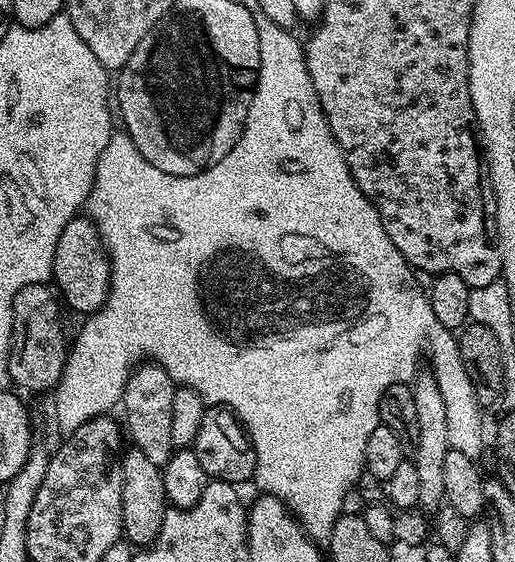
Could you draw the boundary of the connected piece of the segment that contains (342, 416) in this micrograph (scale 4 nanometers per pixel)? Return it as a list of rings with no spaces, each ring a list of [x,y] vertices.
[[[260,17],[256,26],[260,44],[260,72],[252,94],[250,111],[244,120],[244,130],[238,143],[234,143],[234,147],[230,147],[228,154],[218,163],[194,175],[170,175],[166,171],[158,171],[154,163],[147,161],[127,133],[113,132],[110,143],[106,143],[106,151],[102,151],[98,159],[94,183],[86,202],[86,213],[95,221],[108,260],[112,262],[108,298],[97,313],[87,314],[83,318],[84,326],[77,331],[73,341],[71,338],[68,358],[60,382],[54,390],[56,402],[52,409],[56,412],[56,425],[61,429],[61,434],[78,431],[78,427],[82,427],[82,423],[86,423],[91,417],[107,414],[115,405],[117,408],[123,402],[124,388],[137,365],[147,361],[158,364],[177,386],[198,391],[209,406],[230,409],[236,414],[256,452],[254,485],[260,488],[261,494],[280,500],[296,517],[308,537],[317,543],[324,543],[327,542],[334,523],[345,512],[344,496],[353,492],[360,474],[365,472],[366,443],[374,427],[381,425],[380,400],[386,387],[409,384],[418,372],[416,364],[424,352],[428,352],[428,357],[432,360],[431,368],[435,370],[442,399],[446,399],[450,449],[479,458],[484,449],[484,417],[480,414],[482,404],[476,397],[476,386],[472,384],[459,353],[457,334],[442,327],[438,319],[434,319],[425,286],[416,282],[417,274],[412,266],[402,255],[402,251],[398,251],[398,247],[390,243],[386,227],[382,227],[382,219],[374,203],[370,203],[370,199],[362,195],[358,183],[354,183],[346,167],[346,159],[326,123],[320,100],[314,91],[314,83],[310,79],[304,58],[305,46],[295,37],[295,32],[270,23],[270,19]]]

